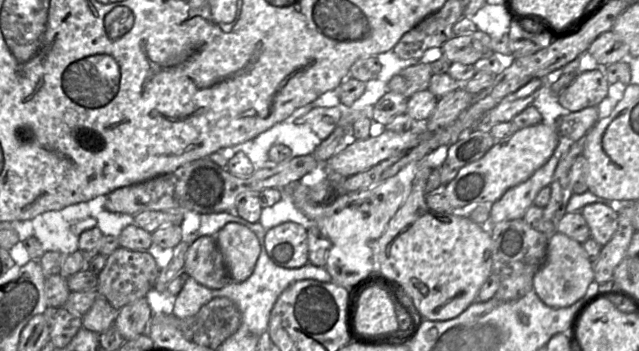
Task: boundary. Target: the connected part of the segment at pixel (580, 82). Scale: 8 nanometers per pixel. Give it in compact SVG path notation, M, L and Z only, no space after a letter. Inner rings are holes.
M598 67L580 72L558 96L559 104L568 112L579 112L588 107L599 107L610 93L604 70Z

